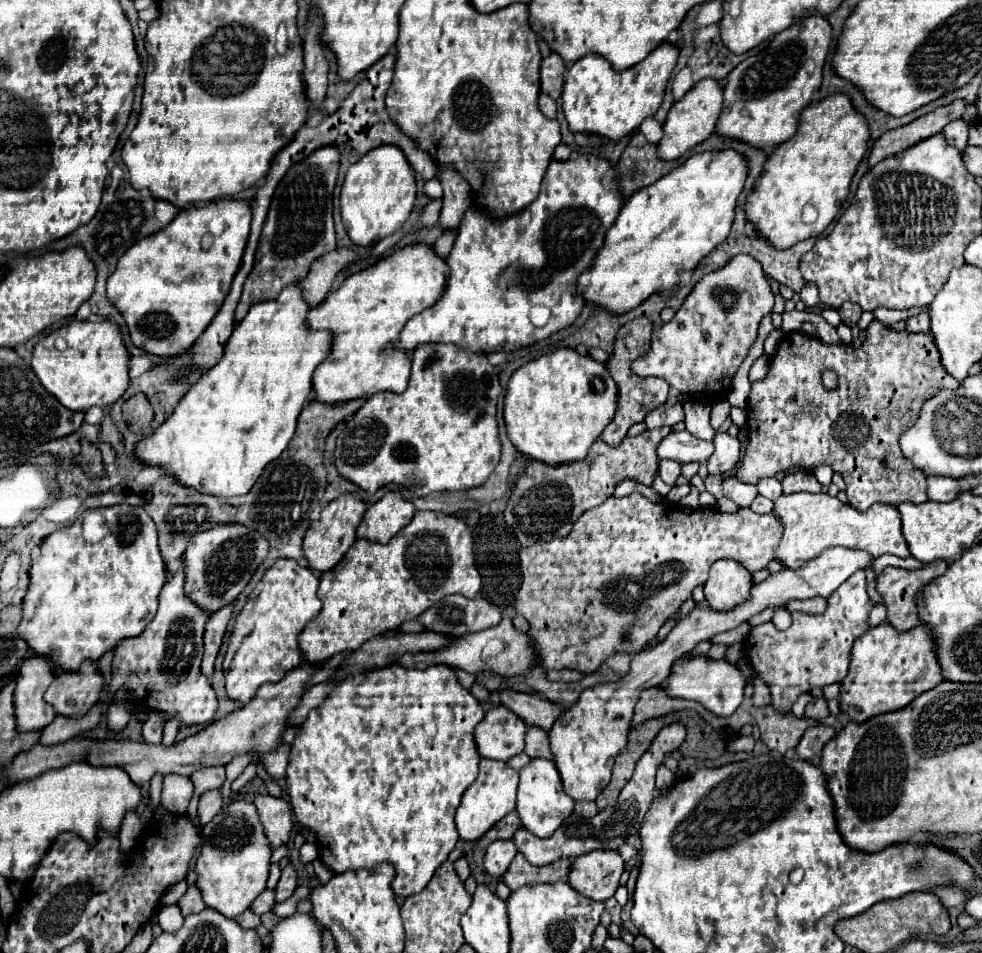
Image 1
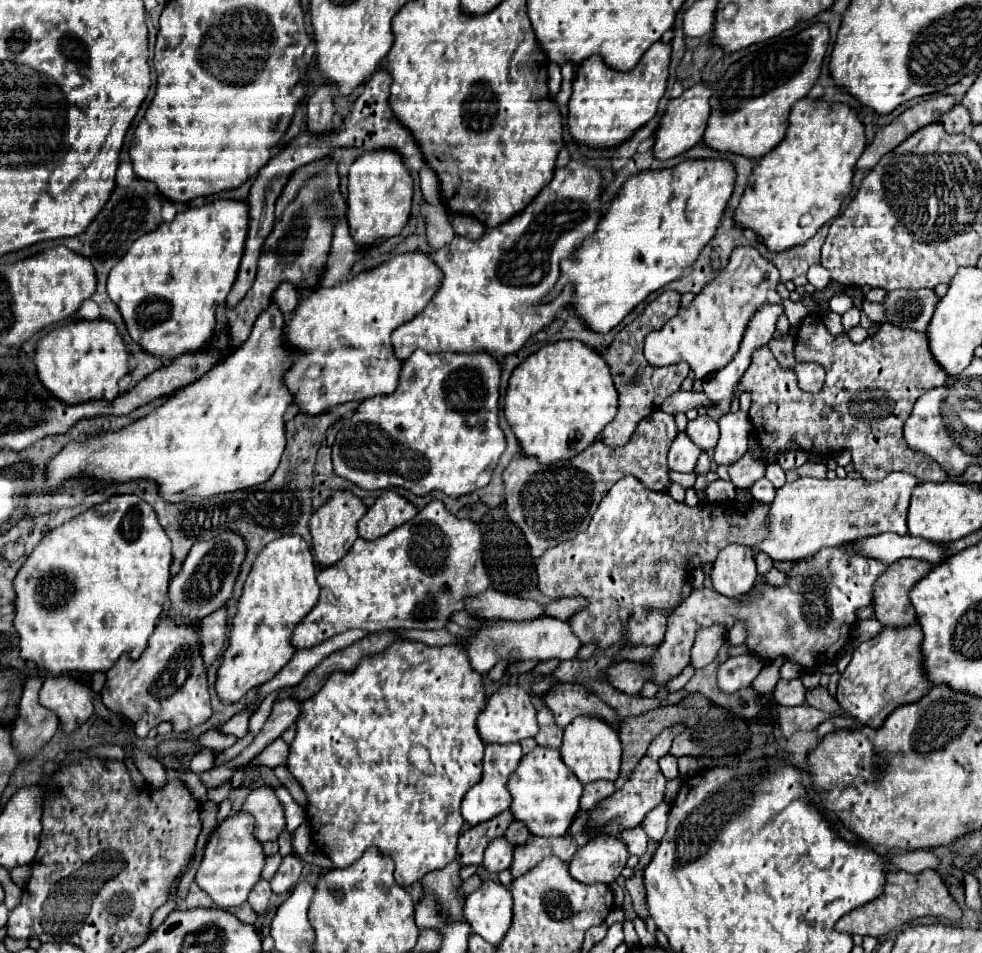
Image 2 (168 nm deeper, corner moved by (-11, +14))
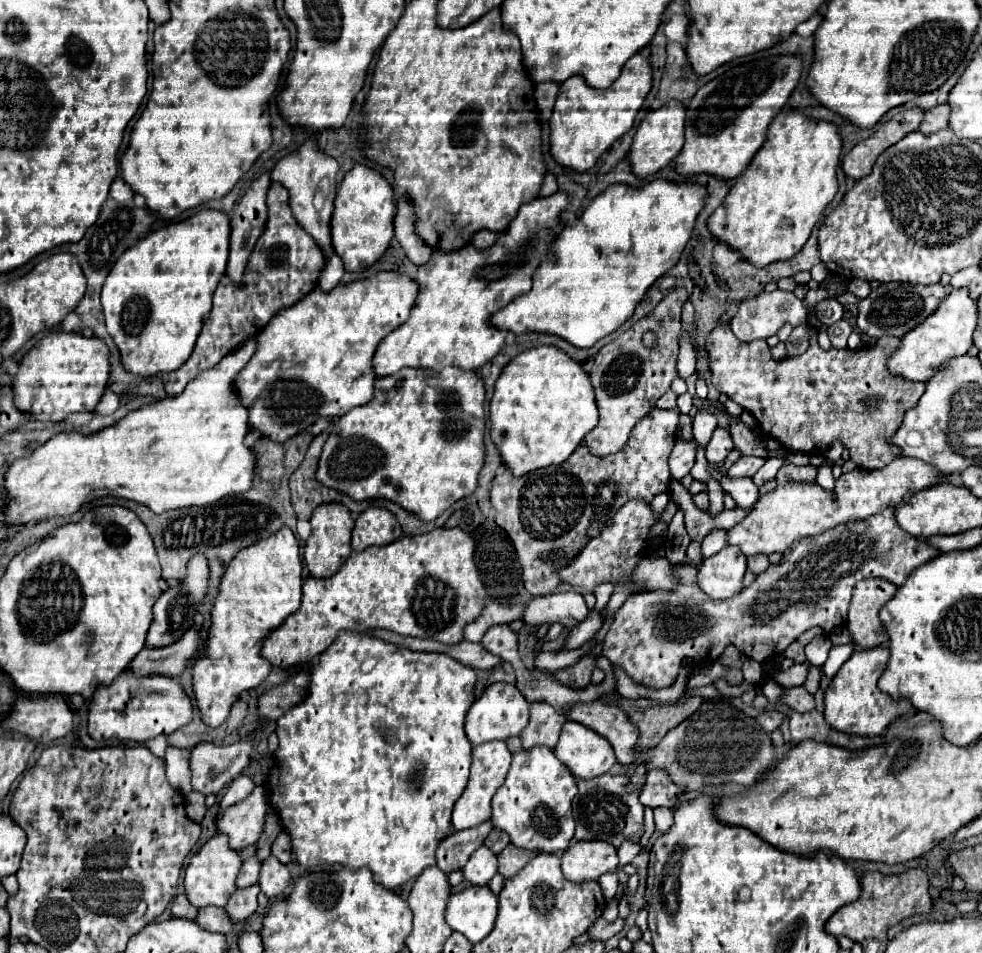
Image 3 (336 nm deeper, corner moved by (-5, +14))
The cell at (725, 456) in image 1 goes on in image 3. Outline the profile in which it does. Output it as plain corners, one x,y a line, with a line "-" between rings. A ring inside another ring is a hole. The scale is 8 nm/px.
717,427
709,445
705,447
705,455
707,455
707,461
717,465
717,463
723,463
725,457
733,451
733,441
731,441
731,435
727,429
723,427

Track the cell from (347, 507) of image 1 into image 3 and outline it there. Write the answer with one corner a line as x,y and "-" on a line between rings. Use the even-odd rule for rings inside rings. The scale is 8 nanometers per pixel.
323,503
311,515
311,535
305,543
305,565
315,577
329,577
333,575
343,561
349,557
351,549
351,529
353,529
353,515
343,503

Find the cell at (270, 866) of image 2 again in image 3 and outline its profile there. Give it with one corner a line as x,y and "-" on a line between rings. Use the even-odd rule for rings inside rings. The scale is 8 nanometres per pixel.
251,857
243,863
241,867
241,873
237,877
237,885
239,887
249,887
253,883
257,883
257,877
259,877
259,869
261,869
261,861
257,857

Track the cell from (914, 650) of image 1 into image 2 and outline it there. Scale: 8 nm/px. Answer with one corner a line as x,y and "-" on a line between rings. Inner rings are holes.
911,625
907,629
883,629
875,639
861,643
839,677
835,699
841,709
861,725
879,729
897,707
919,701
931,689
919,677
919,641
919,625

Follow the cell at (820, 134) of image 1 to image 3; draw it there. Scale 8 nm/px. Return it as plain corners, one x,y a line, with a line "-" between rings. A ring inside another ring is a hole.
781,111
769,125
767,141
753,157
751,165
733,181
725,203
709,217
709,231
755,267
765,267
773,261
791,259
801,251
811,235
811,229
819,221
823,209
833,201
839,191
837,167
841,163
843,141
835,123
809,119
799,111

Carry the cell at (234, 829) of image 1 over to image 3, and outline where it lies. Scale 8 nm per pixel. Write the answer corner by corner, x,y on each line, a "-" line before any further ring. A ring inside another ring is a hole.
223,833
211,837
189,861
189,867
185,871
185,893
191,901
191,905
195,907
223,907
229,897
237,891
237,875
241,871
241,855
239,851
229,847
229,837
225,837

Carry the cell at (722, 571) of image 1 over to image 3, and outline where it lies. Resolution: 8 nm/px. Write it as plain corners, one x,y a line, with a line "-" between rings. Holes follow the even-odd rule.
727,545
719,553
707,557
699,567
699,587
713,599
729,599
743,589
743,575
747,571
747,557

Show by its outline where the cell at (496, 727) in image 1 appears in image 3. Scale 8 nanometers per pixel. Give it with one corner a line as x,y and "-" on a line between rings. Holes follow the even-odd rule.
493,683
467,711
465,733
473,745
481,745
495,739
505,741
509,737
515,737
527,727
527,723
529,723
529,701
525,699
525,695
515,685

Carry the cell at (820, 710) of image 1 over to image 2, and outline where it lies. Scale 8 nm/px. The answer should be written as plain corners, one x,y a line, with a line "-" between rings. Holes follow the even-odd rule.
815,687
815,689
807,691
805,701
807,701
807,705
811,705
811,707
815,707
815,709
821,709
821,711
827,711
827,713
839,711
837,699
831,697
825,687

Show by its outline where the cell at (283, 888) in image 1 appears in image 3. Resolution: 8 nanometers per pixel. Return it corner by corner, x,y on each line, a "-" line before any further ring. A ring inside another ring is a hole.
271,855
269,859
263,861
261,875
259,875
259,887
269,899
281,897
289,887
289,879
291,875
289,875
287,865
283,865
277,857

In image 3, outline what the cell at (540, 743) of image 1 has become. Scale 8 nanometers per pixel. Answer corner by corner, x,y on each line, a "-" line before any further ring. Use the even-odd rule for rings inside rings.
533,701
531,703
531,721
519,735
523,741
523,749
535,747
535,745
545,745
549,749
555,749
565,721
567,719
563,717
559,709
551,707
549,703

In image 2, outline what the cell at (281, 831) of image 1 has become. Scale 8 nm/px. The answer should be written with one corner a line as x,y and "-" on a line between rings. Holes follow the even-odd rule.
259,787
251,791
241,811
249,813
255,819
255,839
257,841
275,841
279,833
285,829
283,807
271,787

